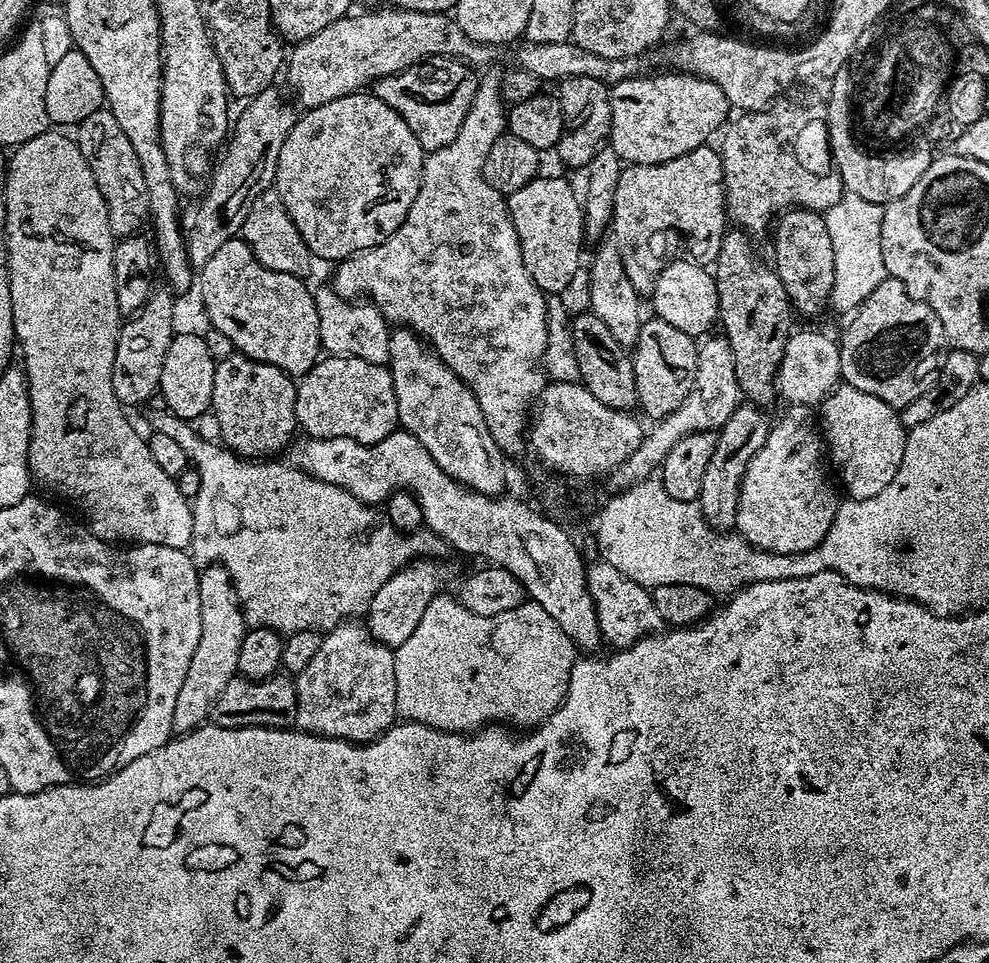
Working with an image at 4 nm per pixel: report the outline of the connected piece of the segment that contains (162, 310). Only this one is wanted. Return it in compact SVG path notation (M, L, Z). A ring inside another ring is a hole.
M157 287L140 311L121 323L114 354L112 385L114 394L125 406L144 404L152 395L157 395L162 378L162 362L166 362L166 350L174 335L172 319L176 316L176 304L171 295L173 293L167 287Z

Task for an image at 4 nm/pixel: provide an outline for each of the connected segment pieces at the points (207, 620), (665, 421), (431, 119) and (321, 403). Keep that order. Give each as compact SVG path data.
M208 566L200 572L200 605L202 606L202 634L198 634L198 646L194 658L186 670L182 690L174 701L173 733L193 732L211 717L218 694L226 690L230 681L238 675L238 650L246 631L244 612L236 599L236 587L223 566Z
M723 338L717 340L705 339L699 345L696 353L696 373L694 374L694 386L690 394L686 394L686 402L678 406L670 415L663 416L648 428L646 435L656 444L671 445L674 438L689 436L695 432L716 432L725 420L734 414L734 410L740 407L742 397L738 391L738 378L736 377L736 359L728 341Z
M434 56L405 72L381 77L374 85L374 94L386 102L386 106L395 110L406 122L406 126L410 126L425 153L436 152L442 146L450 146L450 142L458 138L462 122L466 122L466 114L476 97L478 83L478 76L472 72L475 71L459 60Z
M325 355L316 365L299 377L296 385L296 422L301 433L313 440L350 438L359 444L377 444L391 432L397 431L398 398L394 398L394 378L387 366L371 364L353 356Z

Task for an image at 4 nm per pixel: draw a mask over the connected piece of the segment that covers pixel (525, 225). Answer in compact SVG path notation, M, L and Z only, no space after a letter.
M541 174L536 179L526 182L522 190L507 193L508 213L514 222L514 230L520 239L522 262L530 274L530 278L540 287L545 294L564 294L567 288L576 280L576 275L581 275L580 251L586 245L584 234L584 210L581 197L560 176L547 176Z

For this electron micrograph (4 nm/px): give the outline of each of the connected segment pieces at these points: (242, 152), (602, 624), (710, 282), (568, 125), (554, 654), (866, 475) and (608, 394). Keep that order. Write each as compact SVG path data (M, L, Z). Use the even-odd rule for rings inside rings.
M267 88L251 97L245 103L248 105L241 110L240 117L237 120L235 117L231 125L230 135L226 140L228 149L225 150L220 165L212 172L208 193L196 212L192 229L187 229L186 232L188 261L192 263L193 269L204 268L206 262L210 262L210 257L227 240L235 240L240 236L240 227L246 222L246 214L250 214L250 206L254 206L254 198L273 187L282 142L286 142L298 119L297 113L292 113L293 105L288 105L280 97L278 88Z
M603 560L587 567L587 588L594 602L601 639L613 645L613 649L628 648L649 635L659 633L664 626L661 615L654 607L651 591L632 579L626 578L614 566Z
M676 258L665 264L656 278L656 285L652 287L650 299L652 299L652 308L656 311L653 313L659 319L665 320L670 326L694 338L700 338L705 335L703 332L711 324L717 323L720 307L713 273L709 269L707 272L706 269L699 268L696 264L699 263L688 258Z
M569 76L567 80L559 81L558 88L560 88L558 99L564 115L564 132L555 146L555 155L560 155L561 162L569 164L572 168L587 169L594 154L598 154L598 150L605 147L612 131L612 115L610 114L612 94L609 85L594 78Z
M525 602L516 609L520 612L520 648L516 648L516 636L508 628L504 648L500 648L500 636L496 636L496 648L480 648L480 660L472 656L468 664L464 664L460 652L452 652L452 644L444 644L444 652L440 652L440 636L444 636L440 628L416 627L416 636L410 634L394 650L397 717L404 722L461 734L489 726L531 730L547 720L568 695L568 679L577 662L578 649L542 606ZM500 660L504 660L508 672L496 672L496 676L492 672L484 672L484 676L476 672L476 668L500 668ZM512 668L528 668L528 672L512 672Z
M843 382L836 385L832 389L832 393L822 401L818 408L818 424L822 429L822 435L824 437L824 442L826 445L827 455L830 457L831 467L834 469L836 467L835 475L838 477L840 475L839 483L842 485L844 483L844 488L848 491L847 495L853 500L865 500L866 498L874 498L878 494L882 494L882 490L886 490L886 486L890 486L890 482L894 482L894 474L898 474L898 466L902 466L902 453L906 450L906 438L908 437L907 431L905 429L904 423L900 421L900 414L897 409L890 407L886 402L882 402L882 398L874 398L874 394L866 394L862 390L858 390L854 386L845 384Z
M583 310L571 317L574 354L578 360L580 371L579 383L584 385L602 406L632 410L637 407L636 383L634 382L634 366L632 357L627 351L621 349L620 344L606 330L606 322L598 318L590 310Z

